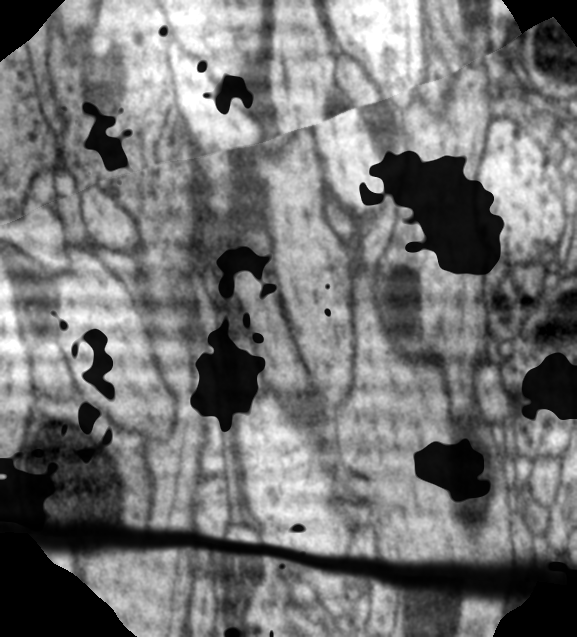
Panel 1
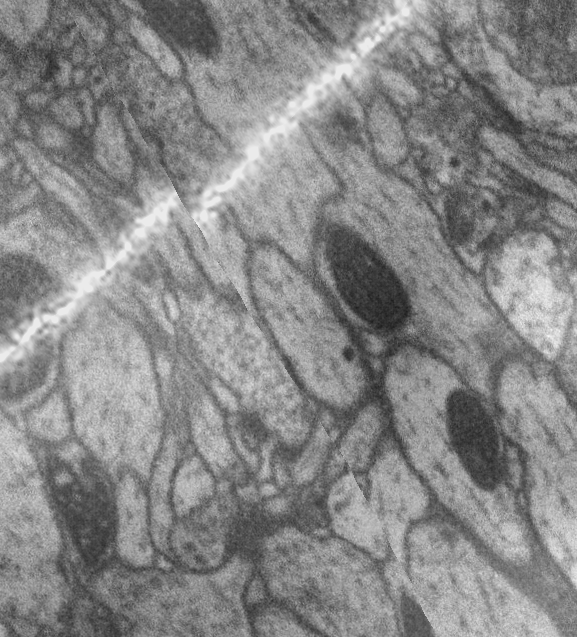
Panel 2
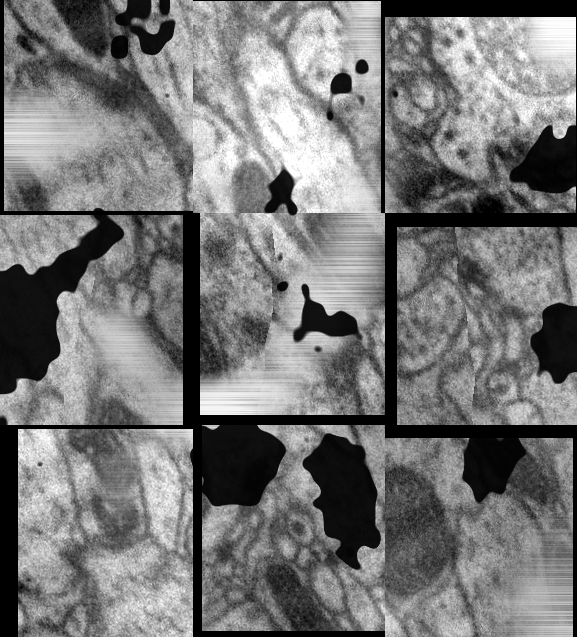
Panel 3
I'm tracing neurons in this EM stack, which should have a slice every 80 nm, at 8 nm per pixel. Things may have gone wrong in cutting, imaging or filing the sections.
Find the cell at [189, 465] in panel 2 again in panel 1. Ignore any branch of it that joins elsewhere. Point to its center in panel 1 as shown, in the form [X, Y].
[108, 225]

